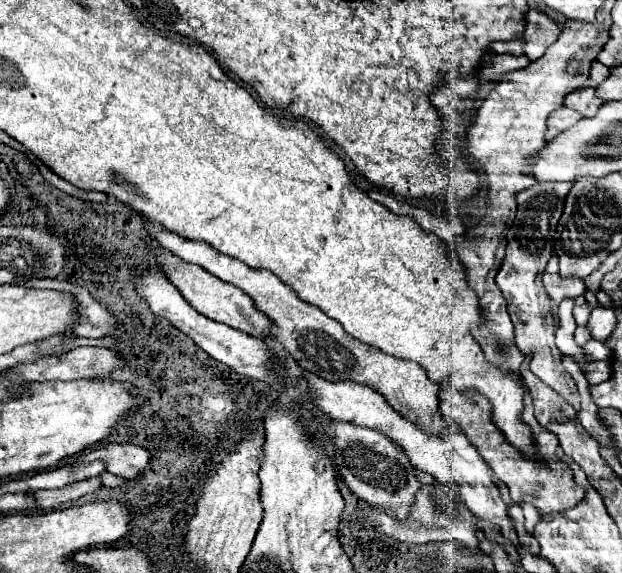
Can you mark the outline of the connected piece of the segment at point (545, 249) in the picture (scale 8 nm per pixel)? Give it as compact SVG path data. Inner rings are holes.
M536 182L534 186L516 194L518 212L514 224L506 236L506 256L496 274L496 284L500 286L504 298L508 300L508 314L516 328L516 344L524 354L530 354L530 370L542 378L550 388L566 398L568 404L580 410L580 394L572 376L564 370L560 362L560 352L554 344L554 318L550 312L550 298L542 286L544 268L552 256L552 238L556 224L564 210L564 198L568 196L572 182Z

